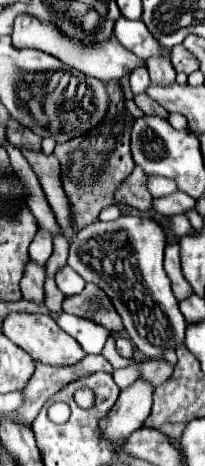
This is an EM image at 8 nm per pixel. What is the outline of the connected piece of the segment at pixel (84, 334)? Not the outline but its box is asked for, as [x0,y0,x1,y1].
[56,313,110,353]

